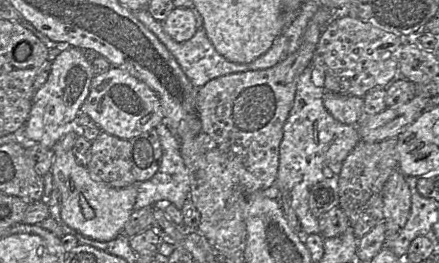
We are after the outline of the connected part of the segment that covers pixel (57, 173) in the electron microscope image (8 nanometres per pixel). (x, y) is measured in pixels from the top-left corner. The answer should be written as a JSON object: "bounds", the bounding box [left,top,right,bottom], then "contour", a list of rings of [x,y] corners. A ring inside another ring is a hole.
{"bounds":[51,119,137,242],"contour":[[[76,119],[76,124],[54,146],[55,157],[51,167],[53,187],[55,186],[60,193],[60,212],[63,221],[88,238],[107,242],[122,233],[126,221],[135,210],[137,184],[113,188],[93,179],[88,168],[78,164],[74,156],[75,141],[80,133]]]}

